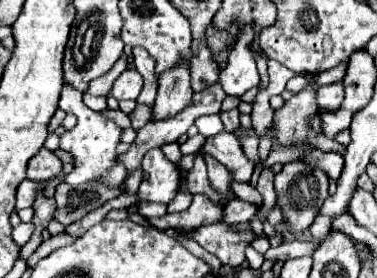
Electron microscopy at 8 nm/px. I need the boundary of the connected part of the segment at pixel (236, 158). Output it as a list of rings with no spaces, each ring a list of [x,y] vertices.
[[[218,132],[212,138],[206,138],[206,144],[196,152],[200,156],[212,156],[216,158],[220,164],[224,164],[228,168],[228,172],[232,174],[232,178],[236,182],[250,182],[250,176],[254,172],[254,162],[250,162],[244,152],[242,146],[238,142],[238,138],[230,132]]]

